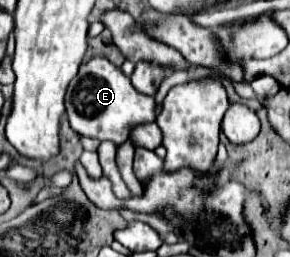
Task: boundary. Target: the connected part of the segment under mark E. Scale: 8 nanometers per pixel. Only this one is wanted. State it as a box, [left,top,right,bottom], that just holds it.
[66,57,156,145]

